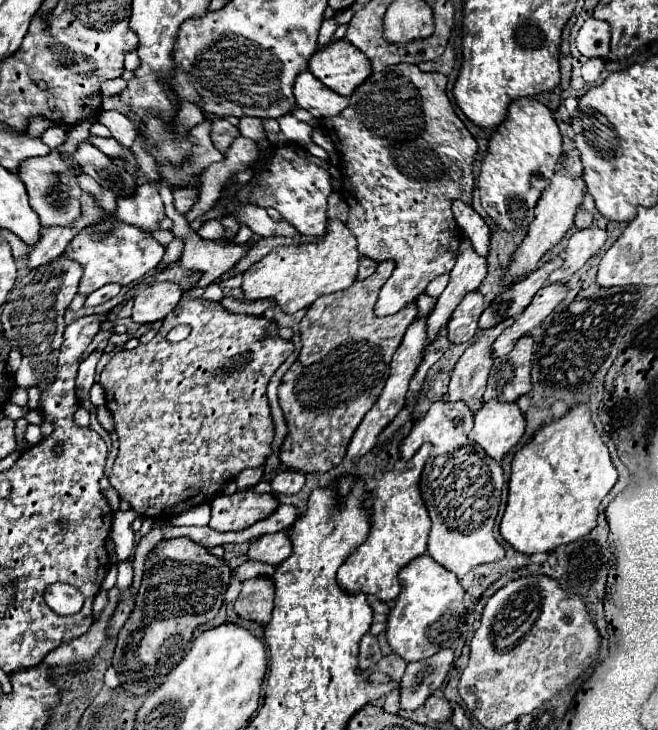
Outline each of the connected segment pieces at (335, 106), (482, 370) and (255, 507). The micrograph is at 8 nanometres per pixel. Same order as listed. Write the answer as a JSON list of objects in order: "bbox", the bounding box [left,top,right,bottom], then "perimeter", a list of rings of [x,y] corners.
[{"bbox":[293,70,349,120],"perimeter":[[[307,70],[297,76],[295,86],[293,86],[293,94],[295,94],[297,104],[301,108],[305,108],[307,112],[311,112],[319,120],[339,114],[349,102],[347,96],[333,92],[331,88],[327,88],[323,82],[319,82]]]},{"bbox":[449,318,513,410],"perimeter":[[[509,318],[489,330],[483,330],[479,340],[463,352],[463,356],[455,364],[455,370],[453,370],[451,382],[449,382],[449,400],[451,402],[463,400],[471,410],[479,410],[483,406],[481,396],[485,392],[487,376],[493,366],[491,346],[497,340],[497,336],[505,328],[511,326],[511,322],[513,320]]]},{"bbox":[209,490,277,532],"perimeter":[[[251,490],[235,492],[231,496],[221,494],[211,502],[209,528],[217,532],[245,530],[257,520],[267,518],[277,506],[273,494],[255,494]]]}]

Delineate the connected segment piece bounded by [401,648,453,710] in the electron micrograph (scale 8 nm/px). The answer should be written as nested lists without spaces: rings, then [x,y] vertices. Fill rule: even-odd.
[[[443,648],[427,660],[407,664],[401,678],[401,710],[413,710],[425,704],[427,696],[437,690],[453,662],[453,650]]]

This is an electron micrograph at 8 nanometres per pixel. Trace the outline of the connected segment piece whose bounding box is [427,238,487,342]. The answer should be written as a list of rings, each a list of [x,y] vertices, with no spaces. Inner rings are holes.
[[[461,238],[459,250],[457,250],[457,260],[451,270],[451,280],[449,280],[447,288],[443,290],[443,294],[437,298],[435,310],[427,320],[429,342],[435,338],[437,330],[451,318],[451,314],[457,308],[457,304],[461,302],[461,298],[467,292],[479,288],[485,274],[487,274],[487,260],[475,252],[475,248],[471,246],[471,240]]]

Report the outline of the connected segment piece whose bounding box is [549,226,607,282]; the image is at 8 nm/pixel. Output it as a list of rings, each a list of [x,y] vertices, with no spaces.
[[[589,226],[583,230],[577,230],[569,242],[567,248],[563,252],[563,266],[557,268],[551,276],[549,282],[567,282],[571,280],[571,276],[593,256],[599,252],[599,248],[605,244],[607,234],[605,230],[597,228],[597,226]]]

